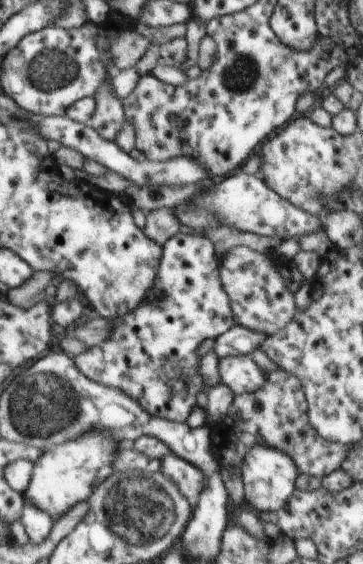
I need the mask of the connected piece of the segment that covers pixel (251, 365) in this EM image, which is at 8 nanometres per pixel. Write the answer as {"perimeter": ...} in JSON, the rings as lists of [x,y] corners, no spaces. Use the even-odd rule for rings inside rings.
{"perimeter":[[[234,355],[219,360],[219,379],[236,395],[253,393],[267,379],[263,370],[254,363],[251,355]]]}

